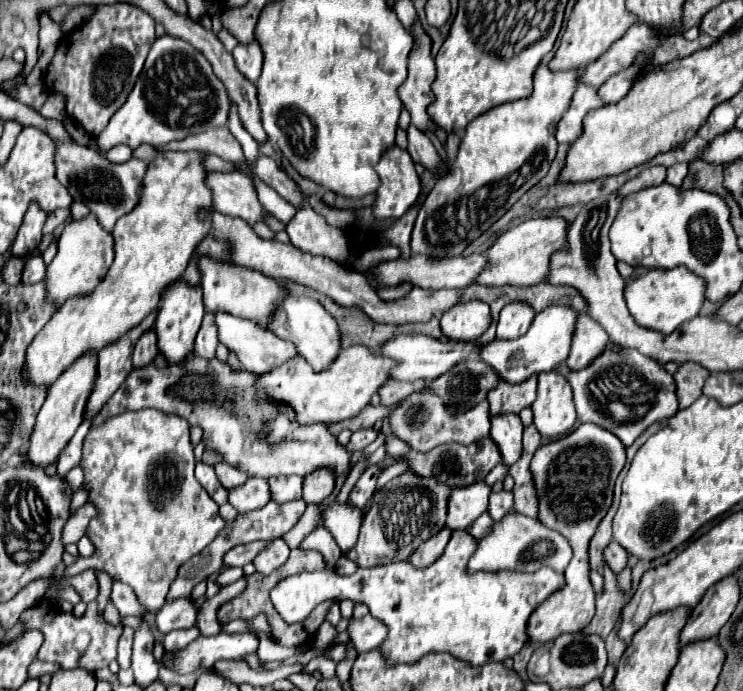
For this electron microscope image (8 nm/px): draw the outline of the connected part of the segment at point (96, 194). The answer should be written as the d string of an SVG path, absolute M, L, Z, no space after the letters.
M54 140L54 146L56 146L56 154L54 154L56 178L68 188L70 196L76 202L86 204L98 216L100 224L106 230L112 230L116 220L120 216L128 214L128 210L132 210L136 206L138 190L140 190L142 178L146 174L146 164L140 162L138 158L132 158L124 164L114 164L114 162L106 160L104 156L100 156L96 150L74 144L74 142Z

